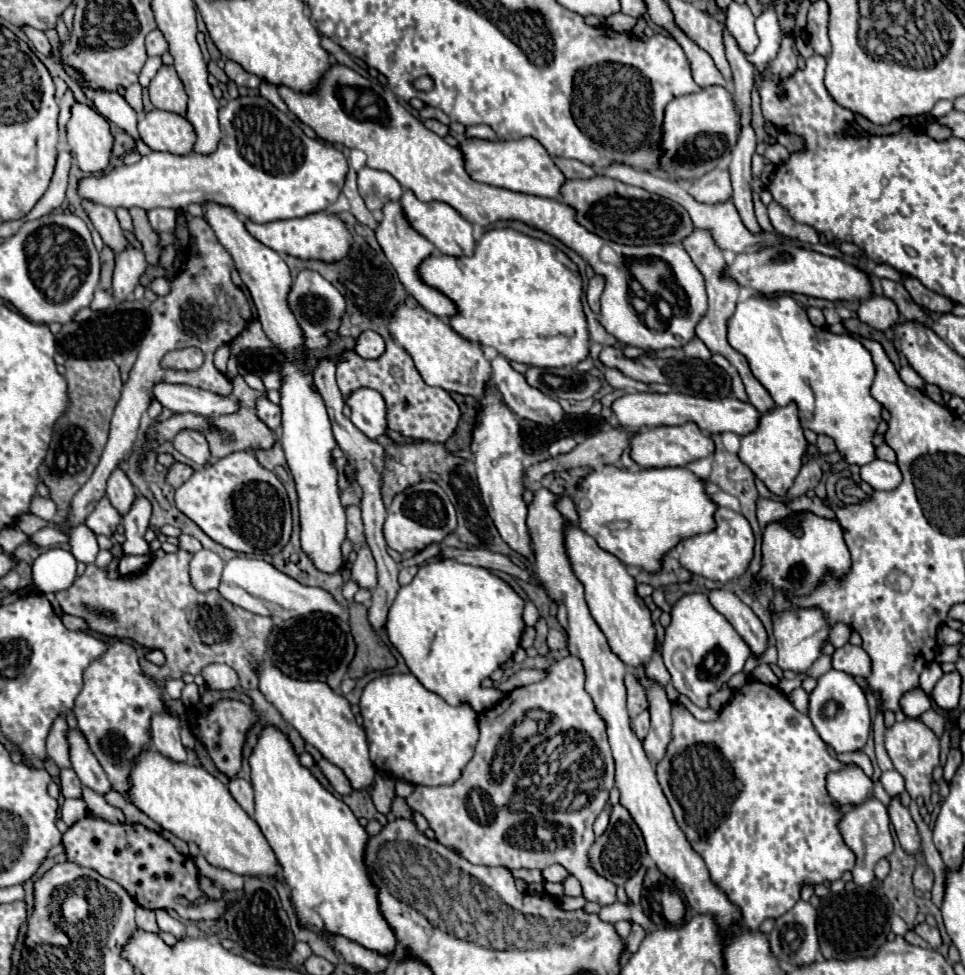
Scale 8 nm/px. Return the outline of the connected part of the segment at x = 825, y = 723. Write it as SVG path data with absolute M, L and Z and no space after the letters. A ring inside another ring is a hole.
M828 670L818 678L814 690L808 694L808 718L812 720L818 736L834 748L836 754L860 750L870 734L870 714L864 690L856 680L840 670Z

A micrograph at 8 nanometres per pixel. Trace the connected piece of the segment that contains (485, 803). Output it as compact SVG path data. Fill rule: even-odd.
M566 656L562 660L556 660L552 662L548 668L546 668L546 678L534 682L534 684L528 684L528 686L522 686L522 688L516 688L512 690L506 698L502 698L502 702L498 702L494 708L486 710L480 714L478 718L478 726L480 726L480 740L478 740L478 746L476 746L476 752L474 752L474 758L464 766L460 778L450 784L450 786L416 786L414 792L406 798L408 806L414 810L414 812L420 812L430 828L436 832L436 840L440 844L444 844L446 848L452 848L456 854L464 856L464 860L472 862L472 864L484 864L484 866L508 866L508 868L546 868L548 864L562 864L572 876L576 876L580 882L582 882L582 888L584 888L584 898L588 902L596 902L598 906L610 906L614 902L618 902L616 898L616 886L598 876L590 866L588 866L588 850L594 842L594 832L592 832L592 824L596 820L596 816L604 810L604 806L608 804L608 794L614 786L614 760L612 760L612 752L610 752L610 746L608 746L608 736L604 732L604 720L600 720L600 714L596 712L596 706L592 704L592 698L588 696L586 688L584 688L584 666L580 664L580 660L576 660L576 656ZM528 712L542 712L544 718L538 720L538 726L536 726L536 732L526 736L520 744L512 744L512 728L518 726L526 716Z

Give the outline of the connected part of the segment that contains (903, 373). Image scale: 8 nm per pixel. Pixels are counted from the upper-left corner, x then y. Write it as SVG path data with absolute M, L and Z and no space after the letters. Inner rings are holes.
M904 366L904 368L900 370L900 378L902 378L904 384L908 384L910 388L918 388L918 390L922 390L922 378L916 374L914 368Z

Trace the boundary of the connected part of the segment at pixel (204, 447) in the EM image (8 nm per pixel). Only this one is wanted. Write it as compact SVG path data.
M180 430L180 432L174 436L172 444L174 444L174 448L176 448L180 454L184 454L184 456L190 458L190 460L194 460L196 464L204 464L204 462L208 462L208 458L210 458L208 442L206 442L206 438L204 438L200 432L196 432L196 430Z

